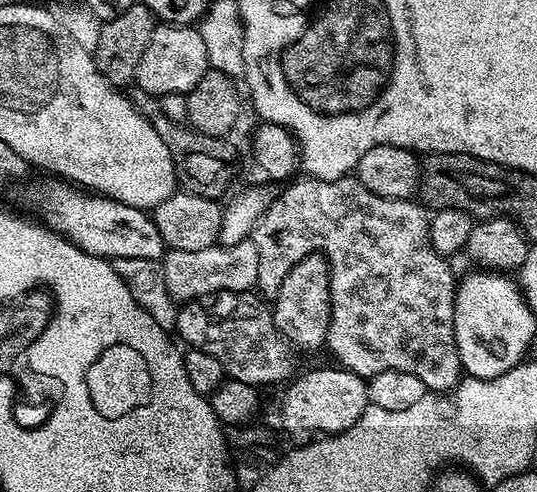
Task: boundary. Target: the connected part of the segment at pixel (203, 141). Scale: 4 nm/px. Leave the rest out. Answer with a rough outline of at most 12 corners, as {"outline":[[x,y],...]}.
{"outline":[[133,86],[130,98],[170,149],[176,182],[223,200],[236,151],[170,121],[157,96]]}

